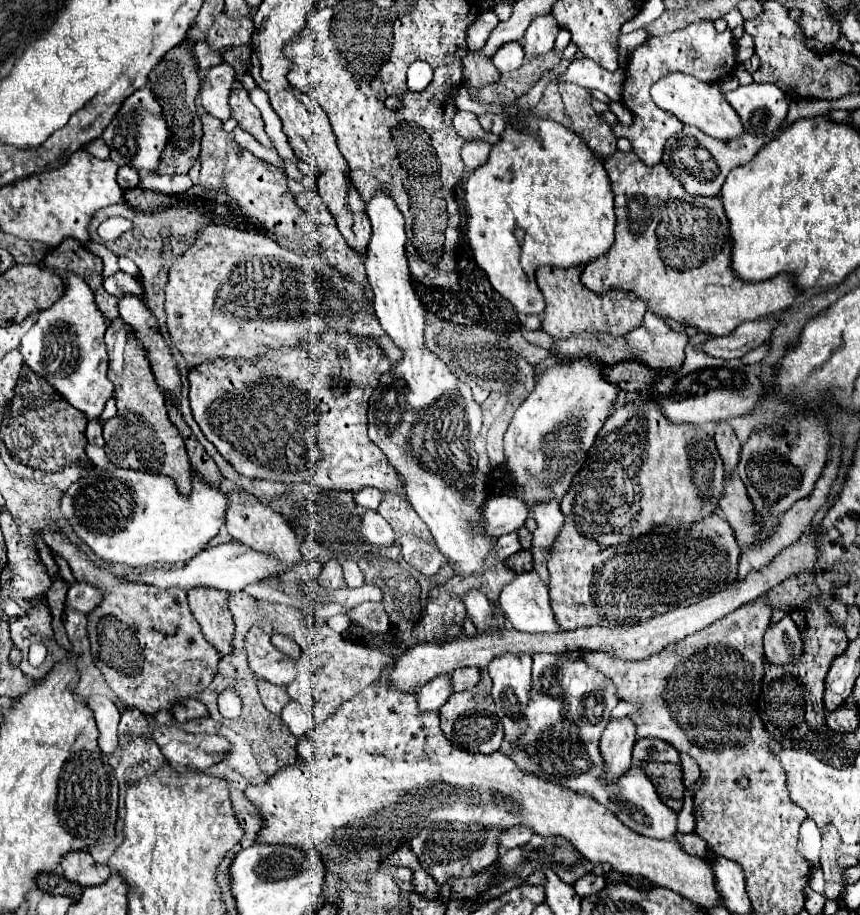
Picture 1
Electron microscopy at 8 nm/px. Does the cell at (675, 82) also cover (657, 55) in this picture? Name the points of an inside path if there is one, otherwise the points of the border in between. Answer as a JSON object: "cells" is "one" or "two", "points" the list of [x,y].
{"cells":"two","points":[[684,126],[672,113],[655,105],[650,94],[651,87],[661,77],[676,72],[693,75],[693,77],[701,81],[718,82]]}

